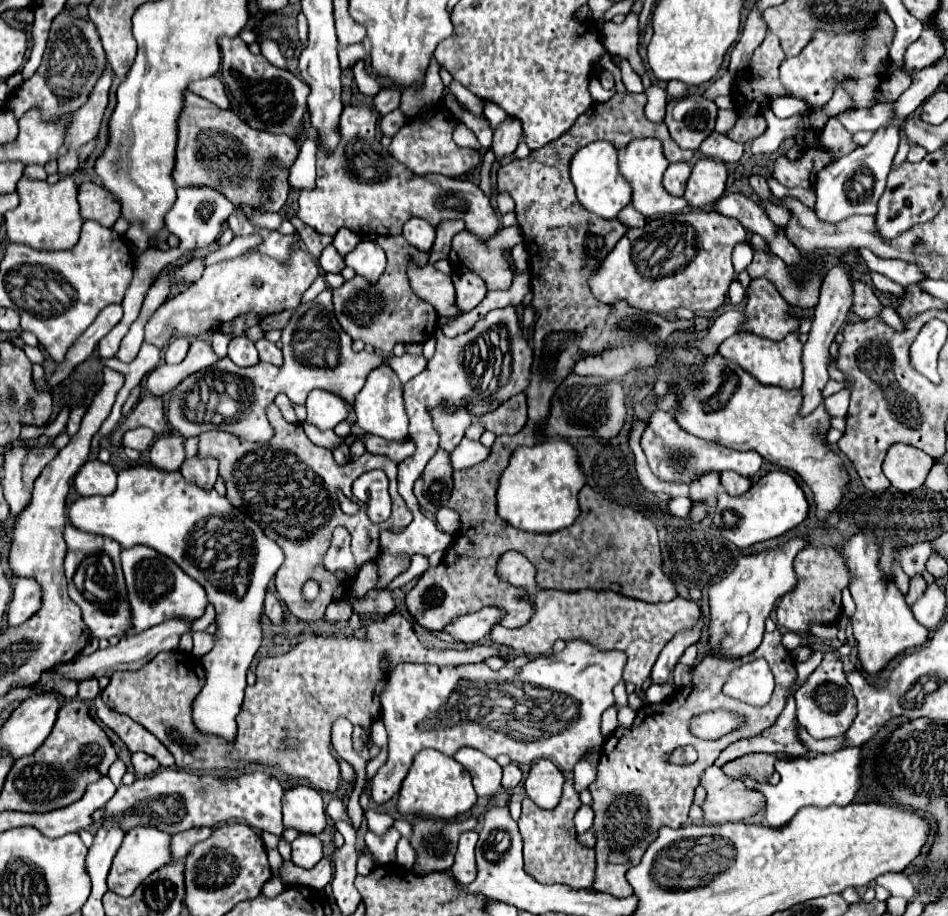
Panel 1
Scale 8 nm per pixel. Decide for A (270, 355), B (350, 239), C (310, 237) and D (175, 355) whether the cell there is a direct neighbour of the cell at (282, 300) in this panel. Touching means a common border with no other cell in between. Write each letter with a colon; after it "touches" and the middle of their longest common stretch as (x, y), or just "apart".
A: apart
B: touches (336, 250)
C: touches (312, 255)
D: touches (178, 336)

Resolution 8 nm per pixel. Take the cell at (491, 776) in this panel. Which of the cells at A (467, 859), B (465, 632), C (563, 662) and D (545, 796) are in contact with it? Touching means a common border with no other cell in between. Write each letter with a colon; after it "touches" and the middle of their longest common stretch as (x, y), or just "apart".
A: apart
B: apart
C: touches (477, 749)
D: apart

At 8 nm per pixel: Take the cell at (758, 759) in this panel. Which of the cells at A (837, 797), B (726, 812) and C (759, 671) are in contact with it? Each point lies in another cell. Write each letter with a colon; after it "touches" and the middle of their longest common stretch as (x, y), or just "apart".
A: touches (777, 760)
B: touches (728, 776)
C: apart

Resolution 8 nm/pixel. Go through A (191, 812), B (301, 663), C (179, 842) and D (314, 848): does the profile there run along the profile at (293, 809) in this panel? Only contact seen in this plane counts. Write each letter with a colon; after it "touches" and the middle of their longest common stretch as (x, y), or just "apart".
A: touches (281, 810)
B: touches (316, 788)
C: apart
D: touches (308, 832)

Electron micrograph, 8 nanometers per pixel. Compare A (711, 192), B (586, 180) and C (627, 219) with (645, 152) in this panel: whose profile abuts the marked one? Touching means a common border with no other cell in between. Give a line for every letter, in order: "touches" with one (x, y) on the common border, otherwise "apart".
A: touches (685, 201)
B: touches (623, 176)
C: touches (638, 211)

